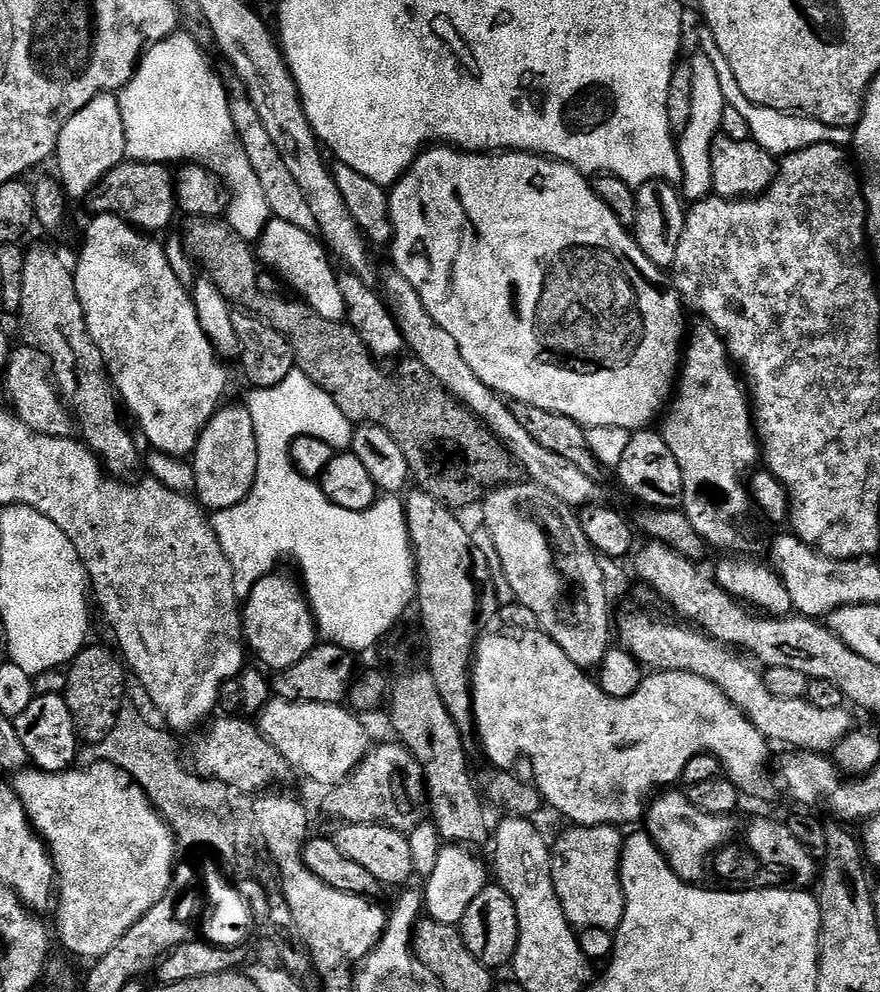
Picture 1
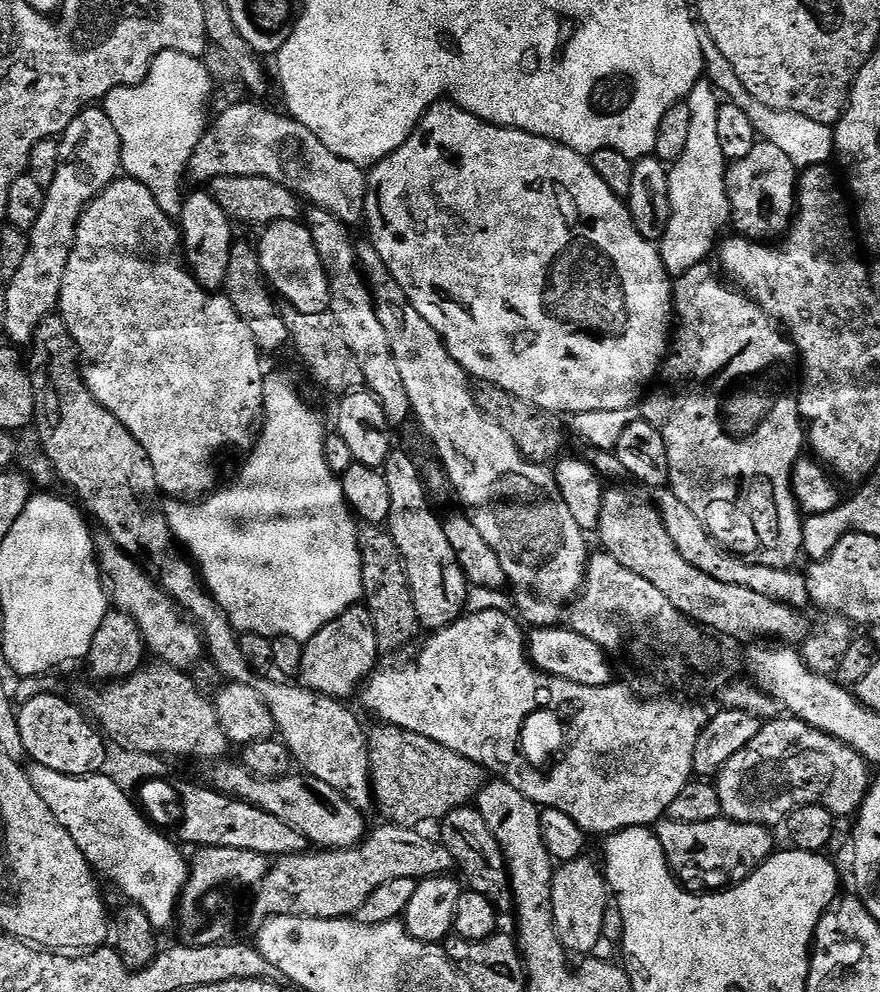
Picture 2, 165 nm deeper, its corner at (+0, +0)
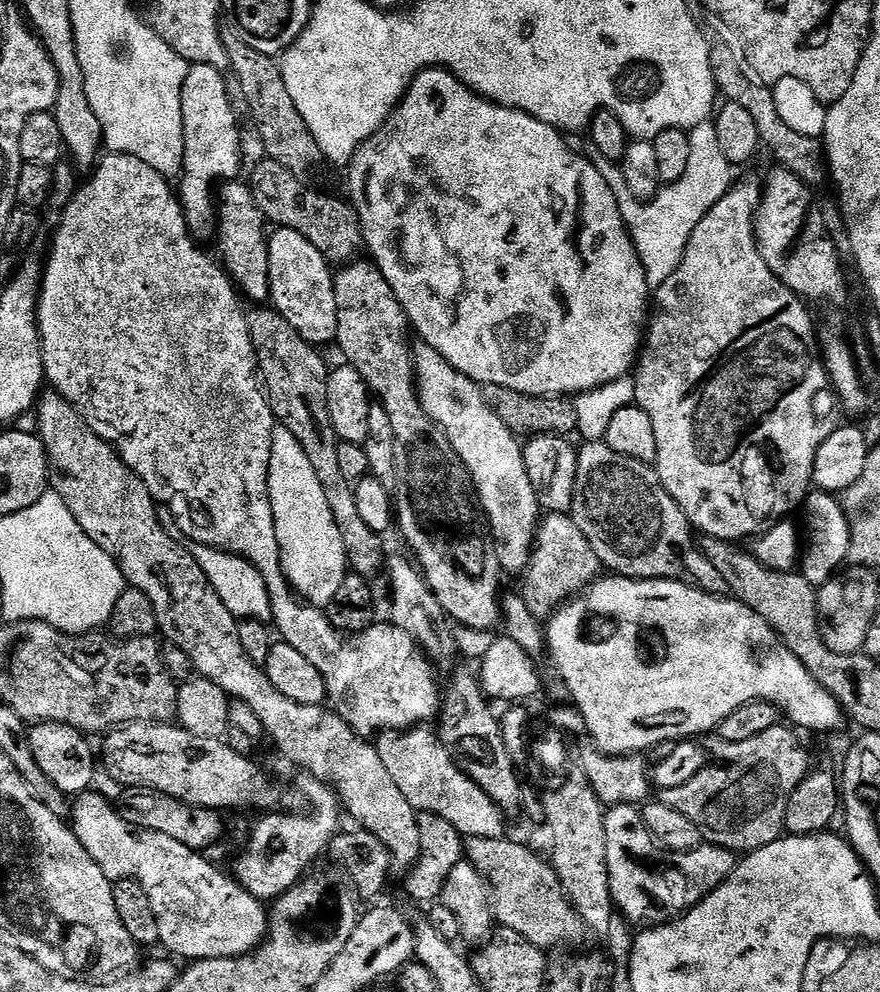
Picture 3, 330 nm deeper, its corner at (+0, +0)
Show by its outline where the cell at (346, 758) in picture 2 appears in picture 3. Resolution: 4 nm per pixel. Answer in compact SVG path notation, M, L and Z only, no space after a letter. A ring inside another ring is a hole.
M51 390L41 391L34 409L38 418L38 435L44 444L46 458L48 459L48 487L51 491L66 502L70 514L82 526L82 530L102 548L117 563L118 569L124 576L124 583L127 587L134 590L142 590L146 598L150 598L150 606L154 606L154 618L159 635L165 641L178 650L182 650L190 658L193 669L203 679L214 682L232 700L246 702L250 710L254 710L258 722L262 722L265 737L271 742L290 763L296 768L301 768L301 773L313 776L315 780L320 780L323 784L333 789L340 797L343 811L348 812L357 820L359 827L363 831L374 834L374 838L381 840L388 848L388 853L392 856L392 863L397 869L407 870L418 862L420 857L420 835L418 834L418 822L420 817L414 806L406 802L402 790L398 790L398 785L394 782L394 777L390 775L390 770L382 763L382 758L378 758L378 750L371 739L359 736L348 723L342 719L337 712L333 712L331 707L324 704L303 704L294 702L294 698L286 698L274 682L270 682L267 671L263 667L257 666L246 658L246 650L242 650L242 641L238 639L238 621L230 610L226 610L226 605L222 603L222 598L210 586L210 578L198 566L198 562L193 558L191 551L187 547L183 548L170 533L164 529L164 524L160 521L158 505L152 499L150 490L138 478L130 466L126 466L123 458L117 454L115 447L107 444L78 414L78 410L66 398L62 398L58 393Z

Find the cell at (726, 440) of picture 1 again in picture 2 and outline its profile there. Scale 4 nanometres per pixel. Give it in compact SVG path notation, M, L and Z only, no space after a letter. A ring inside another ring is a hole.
M705 262L694 266L694 270L686 270L686 274L675 277L674 287L672 289L672 303L674 305L674 328L671 333L670 343L668 345L668 355L665 356L663 364L660 365L658 379L651 385L650 391L643 397L642 405L644 404L644 412L642 419L650 422L650 426L654 426L654 430L658 430L658 434L662 434L662 442L666 442L666 454L668 455L668 484L674 494L678 494L678 498L682 498L682 502L686 502L687 508L694 514L694 518L698 518L698 522L702 522L704 529L709 532L714 539L717 540L728 551L733 552L735 556L745 558L755 558L760 553L760 534L758 534L758 524L754 524L752 514L736 514L730 512L728 504L736 504L736 494L744 492L744 498L750 498L748 492L750 488L754 488L758 482L762 482L762 478L768 482L772 482L772 488L776 488L776 502L778 502L778 511L780 515L780 534L778 534L778 544L780 544L780 552L774 557L772 565L775 568L790 568L797 562L796 559L801 559L804 544L800 541L799 523L792 524L792 520L799 521L802 513L796 506L796 499L792 493L792 471L794 470L794 462L806 448L806 429L804 419L800 417L800 397L798 395L798 376L792 371L797 371L798 368L798 353L796 345L786 335L783 328L779 327L772 317L767 316L761 308L753 302L749 296L745 296L739 287L733 286L715 267L711 268L711 263ZM726 504L726 512L734 514L726 520L726 528L718 528L718 518L720 518L720 510L718 506Z

